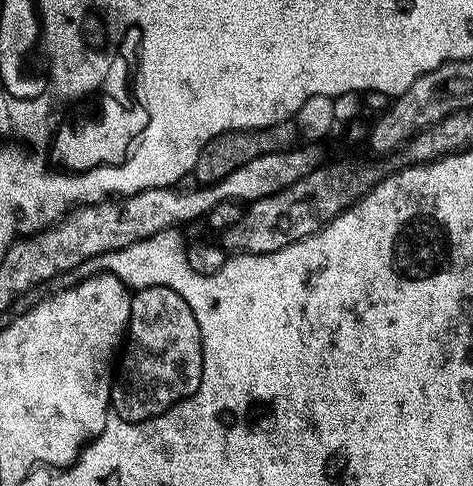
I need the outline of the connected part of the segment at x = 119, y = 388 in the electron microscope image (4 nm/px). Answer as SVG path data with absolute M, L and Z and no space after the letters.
M146 285L132 293L132 306L126 340L122 345L124 358L119 358L118 368L112 379L112 400L110 409L122 421L149 421L184 401L194 391L198 391L198 383L202 379L202 339L198 319L194 319L194 311L186 307L186 299L174 291L161 285Z

